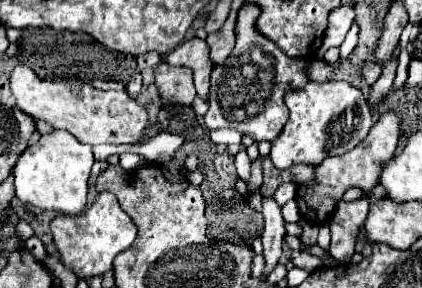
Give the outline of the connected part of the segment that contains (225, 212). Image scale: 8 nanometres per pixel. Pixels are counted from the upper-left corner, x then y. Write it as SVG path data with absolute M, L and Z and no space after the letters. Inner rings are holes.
M162 104L162 110L168 114L170 118L170 124L168 124L168 130L172 134L180 134L184 136L184 144L176 150L174 154L174 160L170 164L166 164L166 178L172 178L176 182L180 182L178 178L178 168L182 168L182 162L188 154L196 154L198 160L200 160L200 170L204 174L204 182L200 184L202 188L202 194L206 198L206 218L208 218L208 236L210 238L216 238L216 240L230 240L230 242L252 242L256 236L262 234L262 228L264 228L264 220L260 218L260 214L256 210L252 210L244 198L236 192L236 178L238 178L238 172L234 168L234 156L228 154L226 146L222 144L214 144L208 136L208 130L202 126L202 122L198 120L198 116L194 114L192 106L188 108L178 108L174 104L168 104L164 106Z

